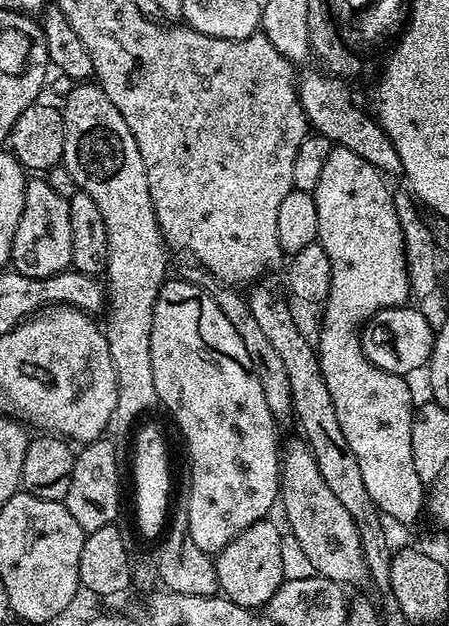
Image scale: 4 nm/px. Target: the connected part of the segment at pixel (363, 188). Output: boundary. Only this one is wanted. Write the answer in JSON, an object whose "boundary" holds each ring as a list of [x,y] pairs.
{"boundary":[[[333,146],[326,166],[322,166],[322,178],[314,193],[318,206],[318,242],[330,258],[330,290],[328,299],[322,305],[324,325],[320,328],[320,341],[314,347],[322,366],[322,378],[330,389],[330,399],[342,425],[342,434],[358,458],[362,470],[362,482],[366,482],[366,494],[376,503],[377,508],[389,521],[412,524],[426,508],[426,484],[418,478],[414,470],[414,450],[410,450],[410,430],[412,429],[412,388],[403,376],[395,376],[370,362],[360,345],[360,329],[378,310],[398,308],[410,300],[411,282],[407,272],[402,228],[395,213],[393,193],[388,188],[389,181],[377,168],[370,166],[366,158],[354,154],[354,150]]]}

